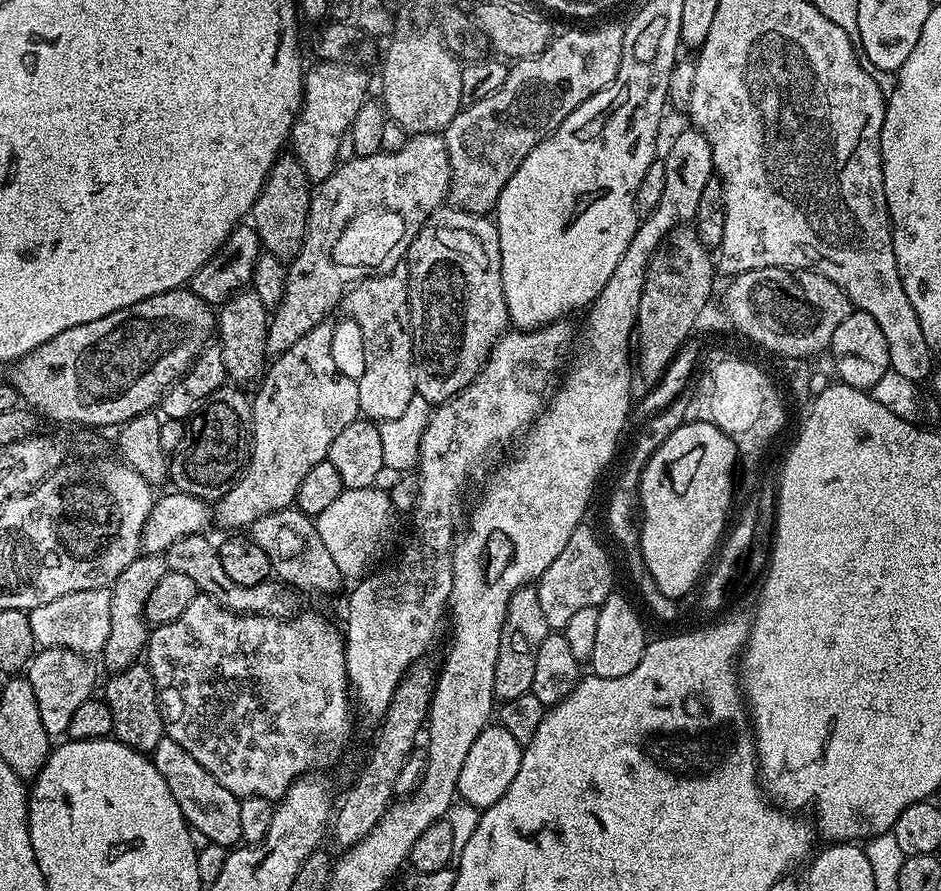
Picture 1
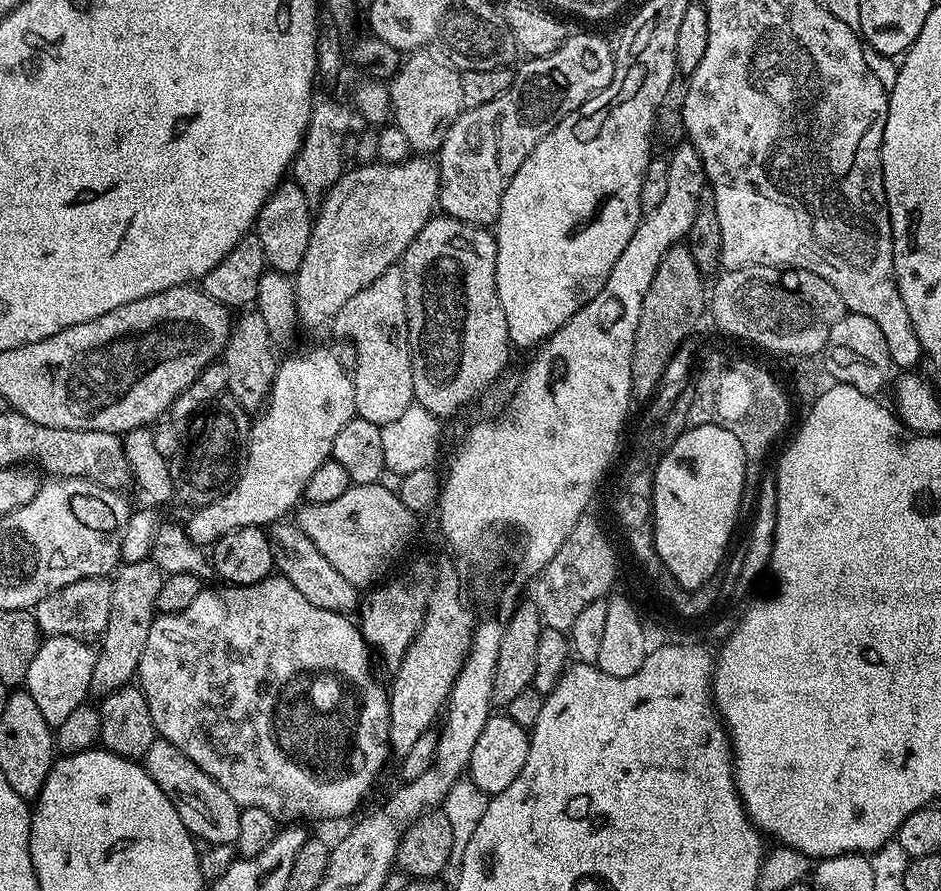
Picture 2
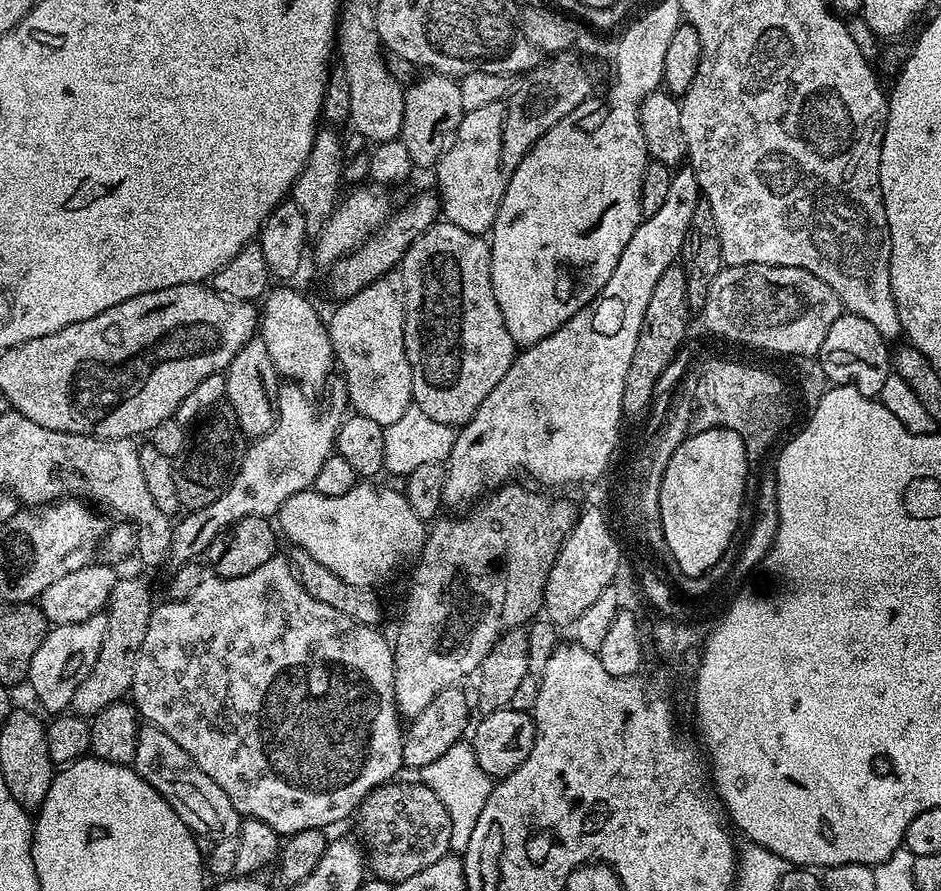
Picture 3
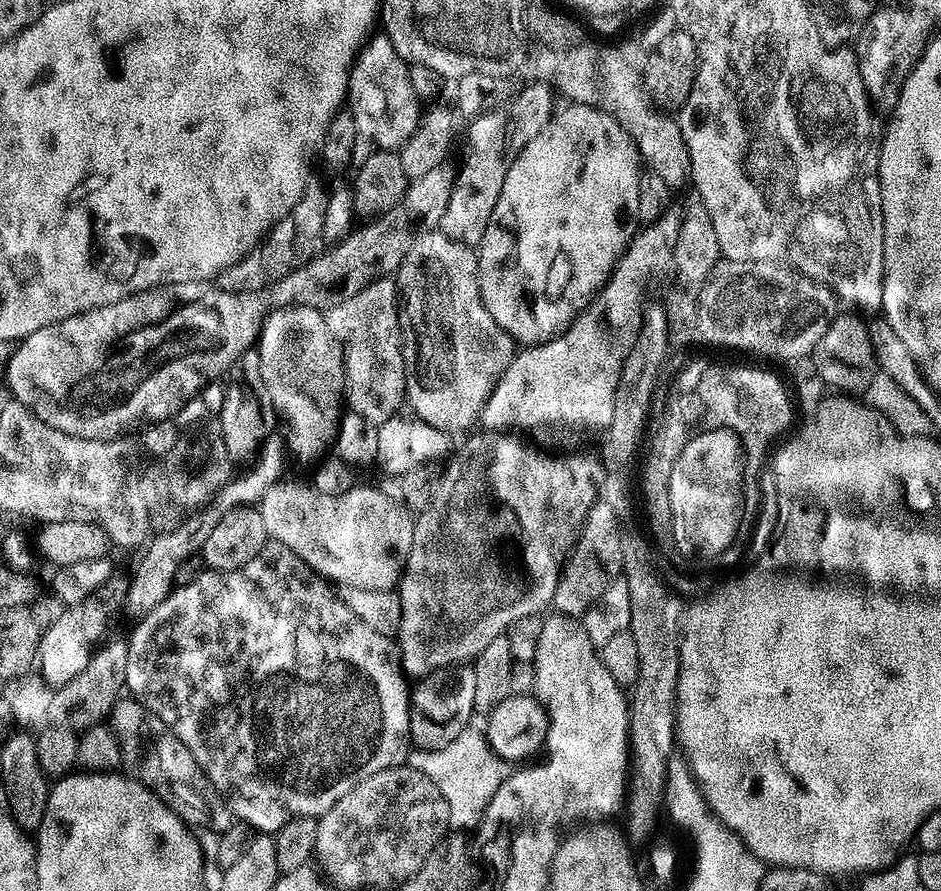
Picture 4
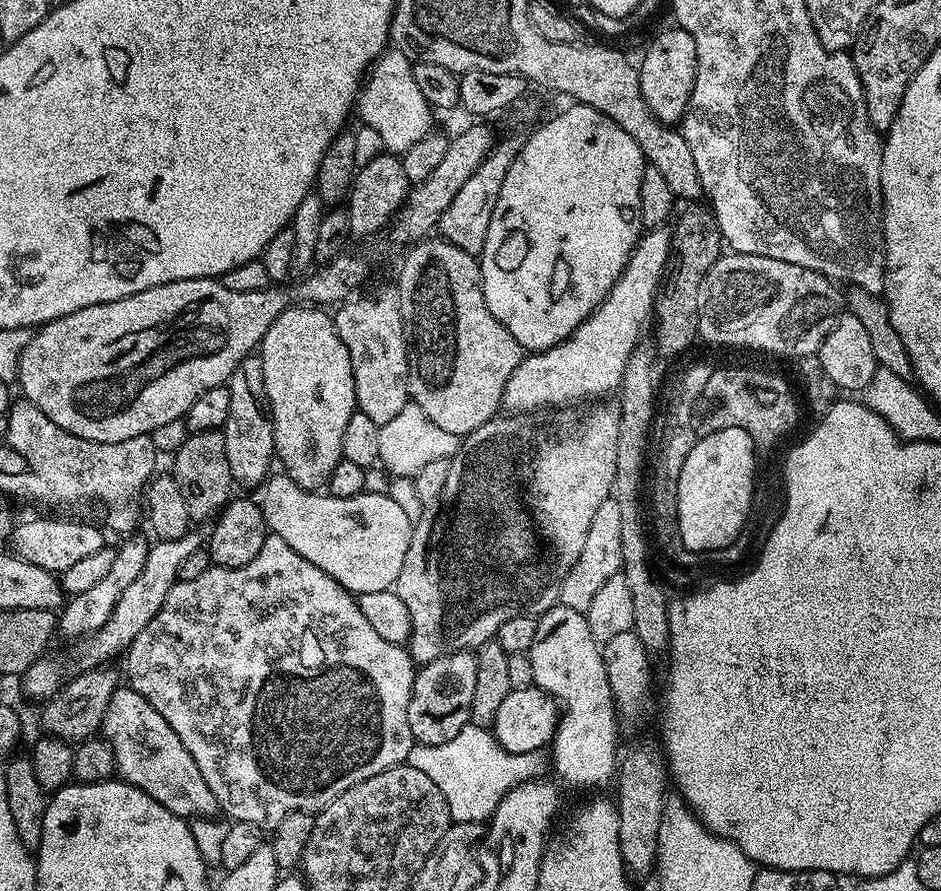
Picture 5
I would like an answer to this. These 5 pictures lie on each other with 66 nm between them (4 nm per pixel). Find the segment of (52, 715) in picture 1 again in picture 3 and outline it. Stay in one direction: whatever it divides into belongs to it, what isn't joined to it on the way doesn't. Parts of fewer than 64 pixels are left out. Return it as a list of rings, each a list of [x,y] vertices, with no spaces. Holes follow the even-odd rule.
[[[107,615],[91,616],[82,622],[58,624],[49,627],[34,662],[30,662],[27,687],[32,687],[36,700],[48,714],[60,714],[72,705],[74,690],[90,674],[94,662],[98,662],[98,650],[102,650],[102,638],[106,638]]]

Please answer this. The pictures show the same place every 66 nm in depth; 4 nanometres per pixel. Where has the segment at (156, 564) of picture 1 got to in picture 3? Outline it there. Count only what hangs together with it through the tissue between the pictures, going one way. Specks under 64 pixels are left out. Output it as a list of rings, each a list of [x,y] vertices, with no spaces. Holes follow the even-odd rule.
[[[121,575],[117,579],[114,590],[108,599],[108,607],[106,609],[108,618],[106,638],[102,638],[102,650],[98,650],[98,662],[94,662],[90,674],[86,674],[86,678],[82,678],[78,690],[74,690],[70,708],[75,715],[85,718],[97,716],[99,712],[106,710],[106,706],[121,703],[131,693],[132,683],[134,682],[136,652],[142,650],[142,642],[146,639],[146,626],[150,626],[150,614],[152,613],[153,607],[152,588],[142,577]]]

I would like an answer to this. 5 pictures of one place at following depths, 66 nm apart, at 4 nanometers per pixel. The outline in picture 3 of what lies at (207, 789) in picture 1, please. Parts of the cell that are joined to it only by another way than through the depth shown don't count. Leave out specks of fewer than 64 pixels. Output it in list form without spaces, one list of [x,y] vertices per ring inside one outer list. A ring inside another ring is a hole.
[[[150,723],[141,727],[131,767],[143,780],[150,782],[166,802],[170,802],[174,814],[178,814],[178,818],[182,818],[197,837],[209,836],[209,841],[215,842],[239,833],[242,817],[234,802],[226,798],[226,790],[222,790],[222,786],[218,786],[206,770],[199,768],[194,758],[190,758],[190,754],[186,754],[186,750],[182,750],[182,746],[178,746],[178,742],[174,742],[174,738],[167,736],[162,729]]]

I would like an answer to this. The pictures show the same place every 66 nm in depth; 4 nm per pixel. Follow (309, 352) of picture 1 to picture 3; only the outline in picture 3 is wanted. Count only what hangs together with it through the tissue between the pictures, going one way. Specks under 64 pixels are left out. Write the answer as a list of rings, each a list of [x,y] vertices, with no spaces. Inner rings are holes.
[[[291,382],[279,389],[274,400],[275,424],[266,435],[257,436],[249,443],[252,445],[241,455],[236,477],[228,489],[214,498],[214,502],[185,511],[175,521],[170,553],[173,561],[192,562],[203,557],[210,542],[234,522],[250,516],[275,517],[288,498],[312,488],[322,462],[333,455],[336,431],[346,412],[346,396],[343,391],[334,393],[328,408],[319,408],[308,396],[311,395],[299,384]]]

